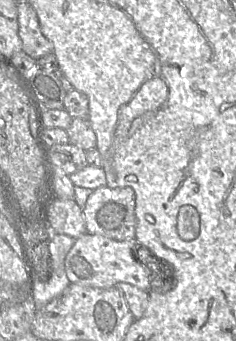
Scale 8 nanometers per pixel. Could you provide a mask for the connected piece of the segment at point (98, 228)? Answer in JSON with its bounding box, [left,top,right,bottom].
[82,187,135,241]

